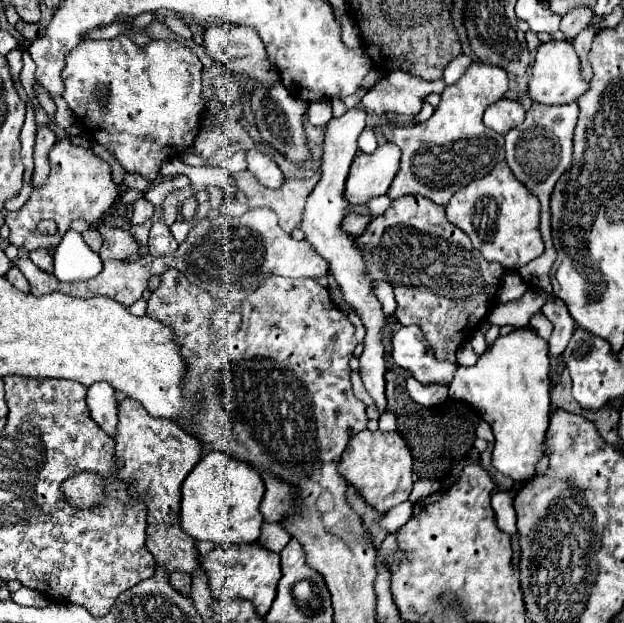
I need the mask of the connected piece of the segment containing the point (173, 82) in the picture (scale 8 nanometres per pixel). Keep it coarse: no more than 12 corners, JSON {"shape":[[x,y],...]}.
{"shape":[[82,41],[62,97],[128,173],[192,147],[200,59]]}

